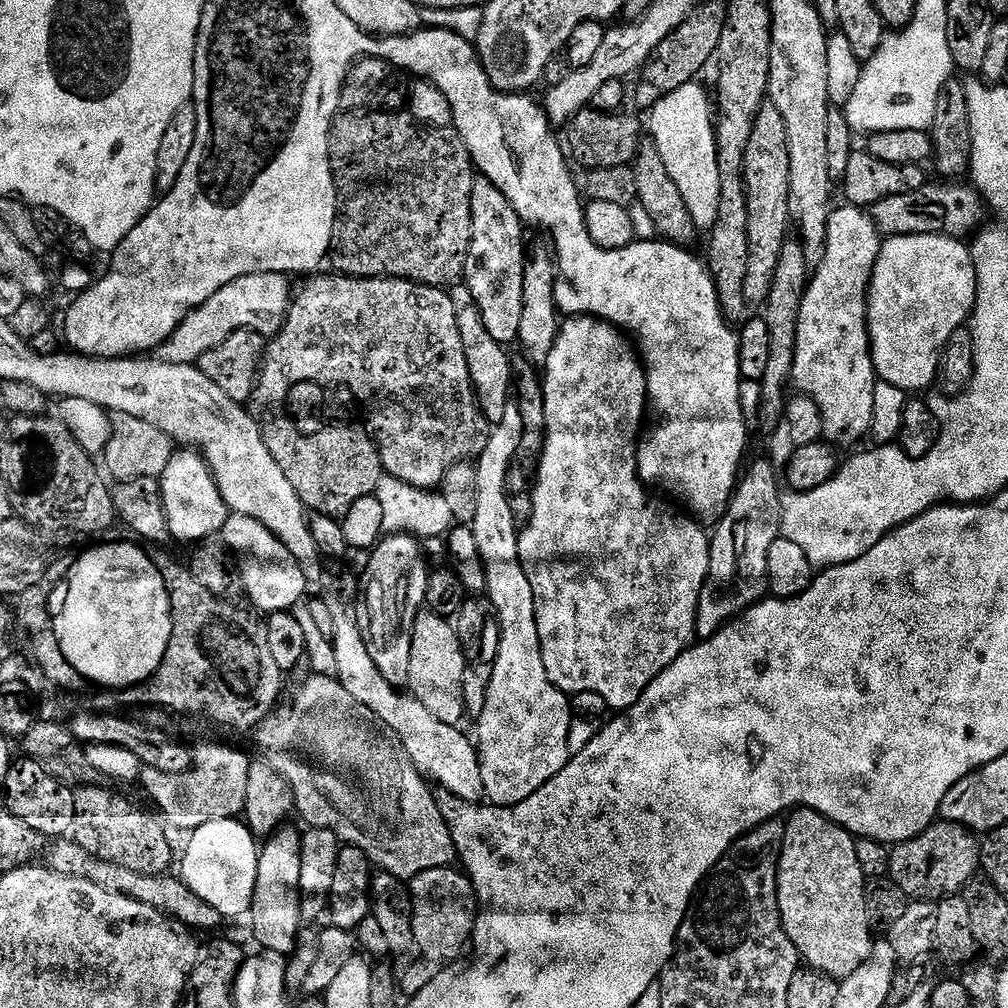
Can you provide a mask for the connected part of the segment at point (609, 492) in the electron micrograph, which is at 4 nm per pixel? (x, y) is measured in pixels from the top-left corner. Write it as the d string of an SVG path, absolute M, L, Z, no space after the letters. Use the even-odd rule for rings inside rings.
M574 316L565 319L554 342L554 350L550 350L550 358L542 365L542 379L546 402L544 453L540 466L534 473L532 517L526 527L518 532L520 561L534 590L542 662L546 662L546 674L550 682L563 692L602 694L609 709L627 710L636 705L638 698L642 698L650 682L654 682L654 678L658 678L658 674L662 674L662 670L672 665L684 653L684 649L693 643L696 636L696 611L710 566L710 536L707 531L704 533L700 529L703 527L691 515L685 514L679 507L671 508L668 504L659 504L658 501L651 500L648 497L649 489L638 474L636 449L646 424L646 409L649 407L648 375L644 372L641 357L633 341L621 329L606 320L598 320L595 316Z

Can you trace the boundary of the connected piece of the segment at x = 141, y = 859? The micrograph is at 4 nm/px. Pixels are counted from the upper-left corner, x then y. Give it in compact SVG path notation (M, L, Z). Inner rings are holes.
M104 786L75 789L76 817L72 832L76 843L82 846L82 850L102 858L102 862L114 862L118 866L126 866L126 870L136 868L147 876L167 873L172 864L172 844L168 841L169 829L162 823L161 817L143 812L126 797L115 796L106 789Z

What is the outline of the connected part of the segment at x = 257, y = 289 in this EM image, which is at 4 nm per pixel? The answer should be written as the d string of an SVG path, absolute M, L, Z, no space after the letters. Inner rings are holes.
M263 272L246 274L218 290L214 298L202 302L176 327L174 334L158 349L159 359L171 364L196 364L206 350L222 346L230 334L238 330L250 329L265 338L271 338L280 331L284 319L288 317L288 308L292 304L294 284L283 272Z

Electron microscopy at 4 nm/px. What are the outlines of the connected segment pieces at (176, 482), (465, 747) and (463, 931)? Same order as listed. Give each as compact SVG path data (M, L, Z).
M195 450L173 451L166 470L158 477L162 486L162 502L166 510L168 529L172 540L195 545L209 537L219 537L230 515L228 506L212 477L204 457Z
M340 610L333 611L332 616L334 632L331 642L338 660L335 679L340 681L341 686L354 699L362 702L362 706L378 714L378 718L382 718L382 722L386 722L394 734L398 734L406 754L410 754L414 766L425 780L433 785L440 784L436 786L466 802L481 803L485 799L482 766L477 745L470 736L468 741L467 734L459 732L461 729L457 725L438 722L438 718L434 718L434 714L430 714L430 710L426 710L426 706L422 706L422 702L418 702L415 696L390 686L390 682L378 674L378 666L374 666L374 661L366 650L359 623Z
M449 866L426 870L410 881L412 929L418 955L398 980L399 991L403 995L405 992L405 997L411 998L426 990L426 986L430 986L430 982L434 982L434 978L438 978L438 974L442 974L450 965L457 963L469 947L478 911L476 891L472 889L472 881L467 875L454 869Z

